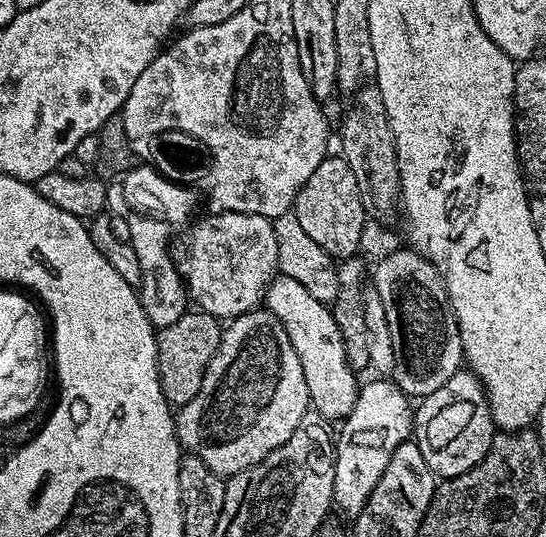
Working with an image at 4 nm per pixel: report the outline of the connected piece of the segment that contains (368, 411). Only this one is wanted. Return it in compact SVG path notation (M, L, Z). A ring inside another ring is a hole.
M374 377L371 383L363 382L358 389L356 405L352 413L347 415L341 424L342 432L336 435L336 458L334 461L334 501L333 506L338 507L349 517L356 517L364 509L370 496L370 488L376 481L380 481L380 473L388 469L388 461L392 461L392 453L396 445L407 442L414 429L415 408L410 407L411 400L398 388L398 384L386 377Z

